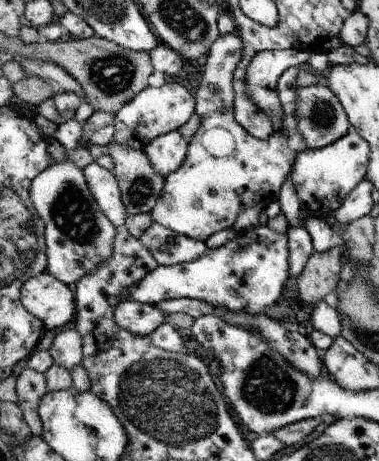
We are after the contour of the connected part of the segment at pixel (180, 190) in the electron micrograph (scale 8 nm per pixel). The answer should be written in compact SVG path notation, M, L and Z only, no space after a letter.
M235 31L225 32L221 37L215 40L209 49L201 83L196 89L196 113L201 119L200 128L193 134L190 139L189 151L185 156L184 164L181 165L175 173L164 177L164 189L161 192L160 199L152 211L152 221L171 229L175 233L205 242L211 234L221 231L225 228L231 228L237 216L241 211L249 207L265 207L274 200L278 200L280 187L283 185L287 176L291 173L293 164L305 145L302 143L303 137L297 129L297 73L298 66L289 67L277 81L276 90L283 107L283 129L273 131L271 137L265 141L253 137L244 126L236 120L234 100L236 99L235 90L233 89L233 80L235 71L245 45L241 43L241 37Z

